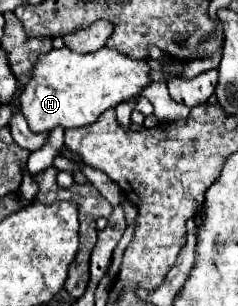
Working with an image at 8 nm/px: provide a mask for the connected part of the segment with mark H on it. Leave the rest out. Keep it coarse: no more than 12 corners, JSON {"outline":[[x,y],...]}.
{"outline":[[106,46],[38,56],[18,102],[32,132],[88,126],[148,84]]}

